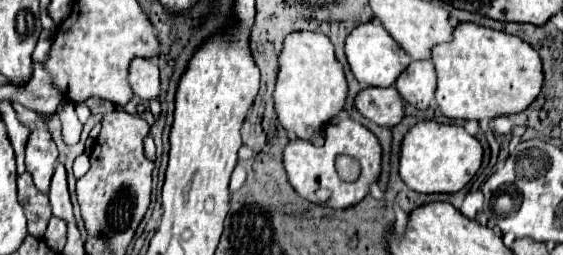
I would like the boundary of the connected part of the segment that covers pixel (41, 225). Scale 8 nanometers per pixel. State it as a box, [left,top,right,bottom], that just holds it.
[17,174,51,236]

